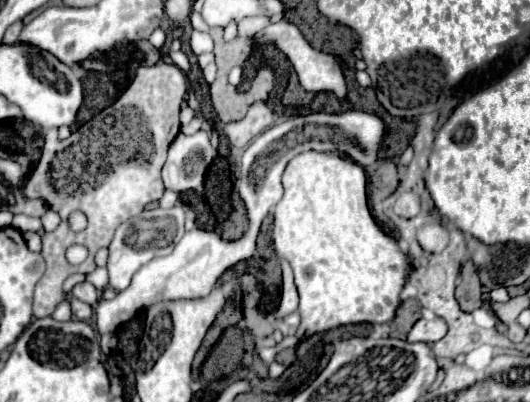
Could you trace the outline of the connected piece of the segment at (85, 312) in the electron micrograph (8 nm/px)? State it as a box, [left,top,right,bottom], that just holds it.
[70,297,94,321]

